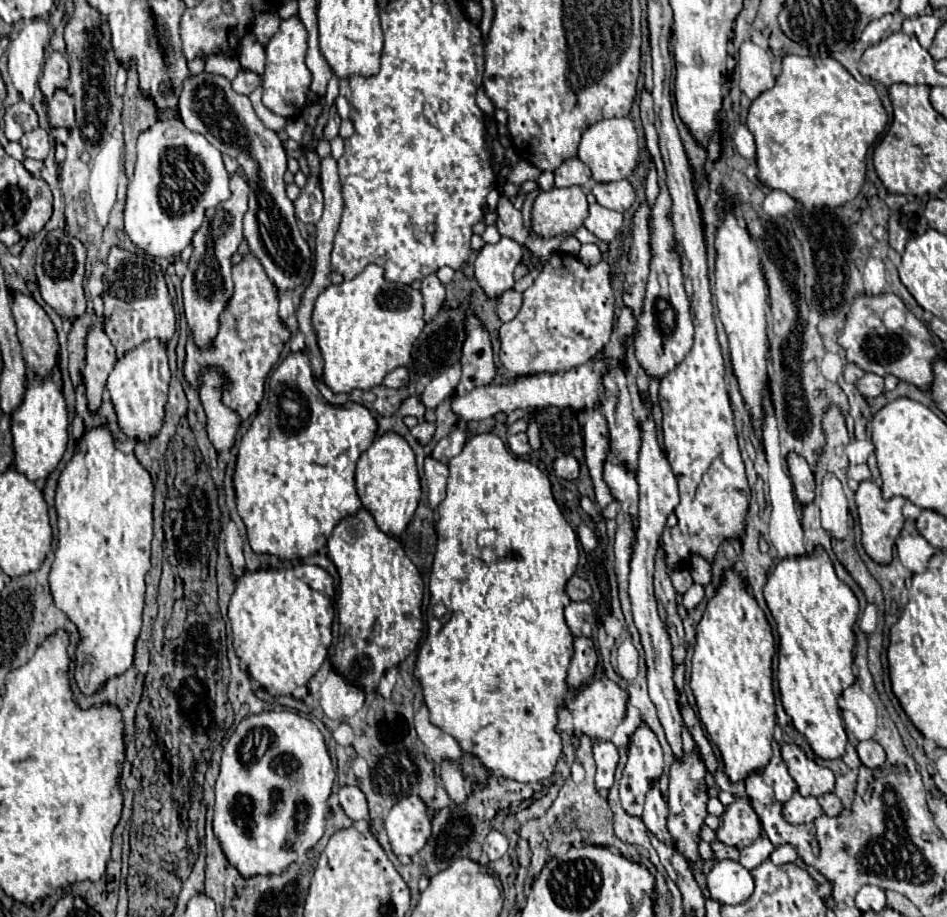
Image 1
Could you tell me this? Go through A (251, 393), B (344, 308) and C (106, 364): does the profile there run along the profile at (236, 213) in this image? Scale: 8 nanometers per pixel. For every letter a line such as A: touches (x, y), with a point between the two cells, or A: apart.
A: touches (218, 317)
B: apart
C: apart

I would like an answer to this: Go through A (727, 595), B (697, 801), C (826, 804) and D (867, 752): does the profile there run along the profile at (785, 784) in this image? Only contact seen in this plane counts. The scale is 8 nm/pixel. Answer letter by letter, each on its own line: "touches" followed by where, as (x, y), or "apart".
A: touches (768, 761)
B: apart
C: apart
D: apart

